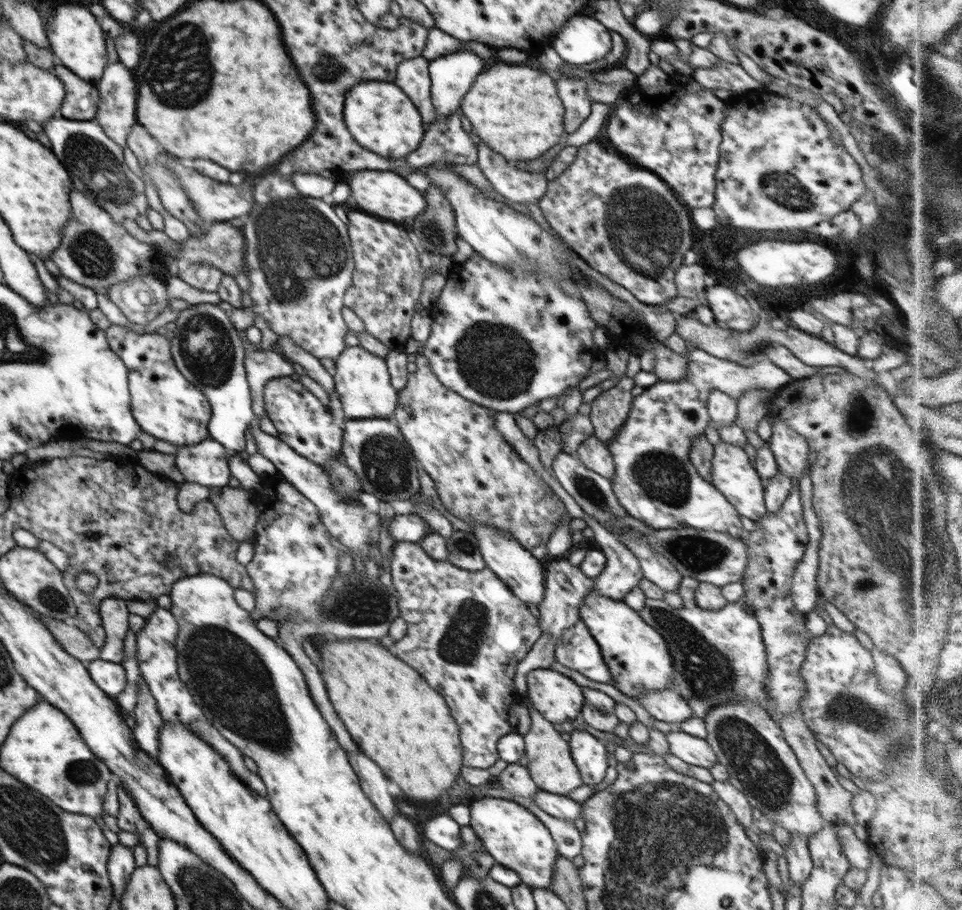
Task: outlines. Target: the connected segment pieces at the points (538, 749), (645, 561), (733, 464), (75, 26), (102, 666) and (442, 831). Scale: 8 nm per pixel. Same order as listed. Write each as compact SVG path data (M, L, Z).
M531 707L528 710L531 716L531 727L523 736L525 740L525 755L528 760L526 768L538 788L567 796L571 790L583 784L582 777L572 758L569 744L562 738L560 731L556 731L552 723L546 720L536 709Z
M630 528L630 531L624 531L624 535L619 536L619 541L638 558L640 568L646 580L656 584L666 593L674 592L678 589L682 574L676 571L676 568L670 562L658 555L650 544L646 543L636 530Z
M721 440L713 446L711 483L728 499L739 515L756 521L767 513L764 500L765 485L754 464L750 462L744 449Z
M78 3L76 6L70 4L58 6L54 14L50 14L45 31L52 46L51 52L58 60L57 63L62 64L84 81L95 83L101 79L109 63L106 33L102 31L98 19L89 9Z
M94 660L86 663L92 680L110 697L121 698L127 685L126 672L120 663Z
M434 816L426 822L421 835L444 850L454 852L461 844L461 826L450 816Z

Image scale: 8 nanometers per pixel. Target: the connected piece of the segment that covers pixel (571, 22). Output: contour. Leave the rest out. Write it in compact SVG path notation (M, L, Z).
M571 16L555 34L553 46L566 65L594 67L612 48L610 30L593 16Z

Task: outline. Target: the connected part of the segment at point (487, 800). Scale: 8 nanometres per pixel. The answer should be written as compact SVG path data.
M485 796L476 799L470 813L469 825L496 864L518 874L530 888L550 888L559 852L550 831L536 815L511 800Z

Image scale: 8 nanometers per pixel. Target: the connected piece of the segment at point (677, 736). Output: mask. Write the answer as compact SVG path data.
M670 731L666 735L669 749L674 756L688 762L692 766L712 768L718 762L718 757L708 744L707 739L696 738L682 731Z

